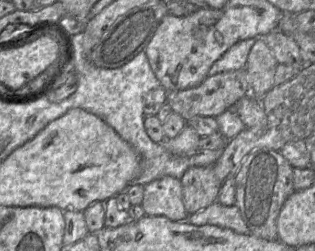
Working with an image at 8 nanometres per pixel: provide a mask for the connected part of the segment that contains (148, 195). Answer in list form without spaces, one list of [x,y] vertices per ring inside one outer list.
[[[163,176],[144,185],[141,206],[147,216],[165,216],[172,221],[188,220],[181,181],[172,176]]]

